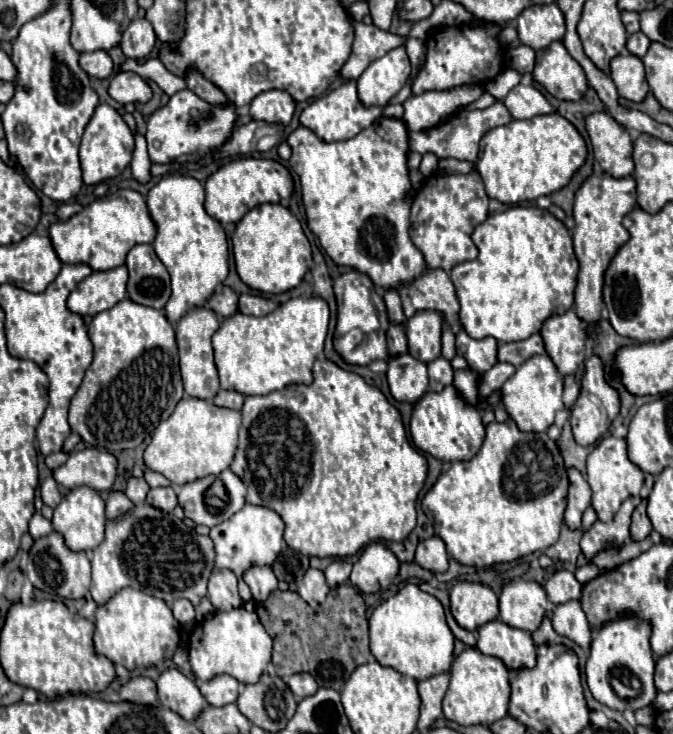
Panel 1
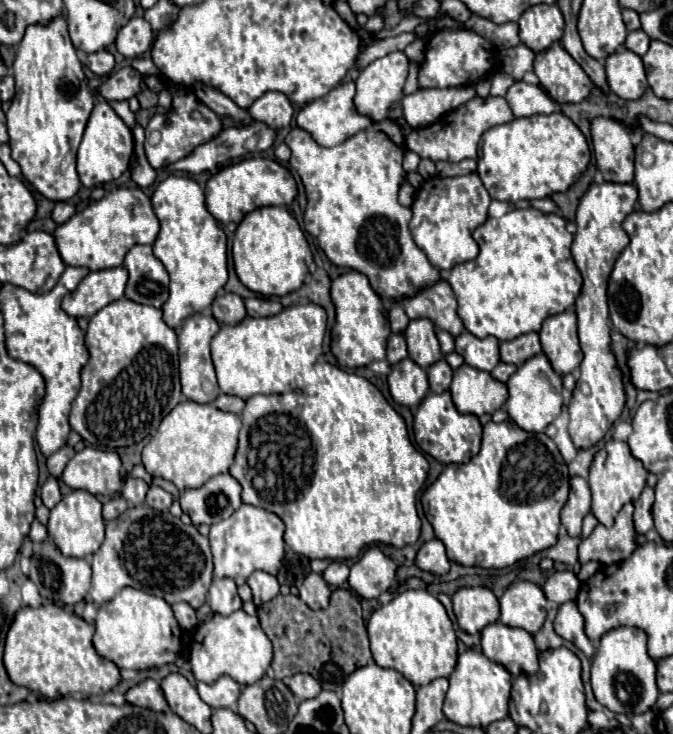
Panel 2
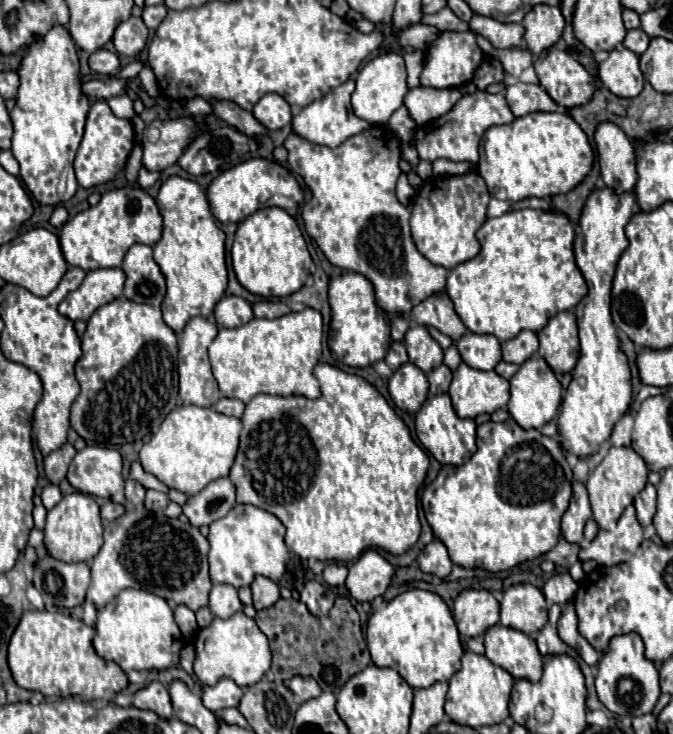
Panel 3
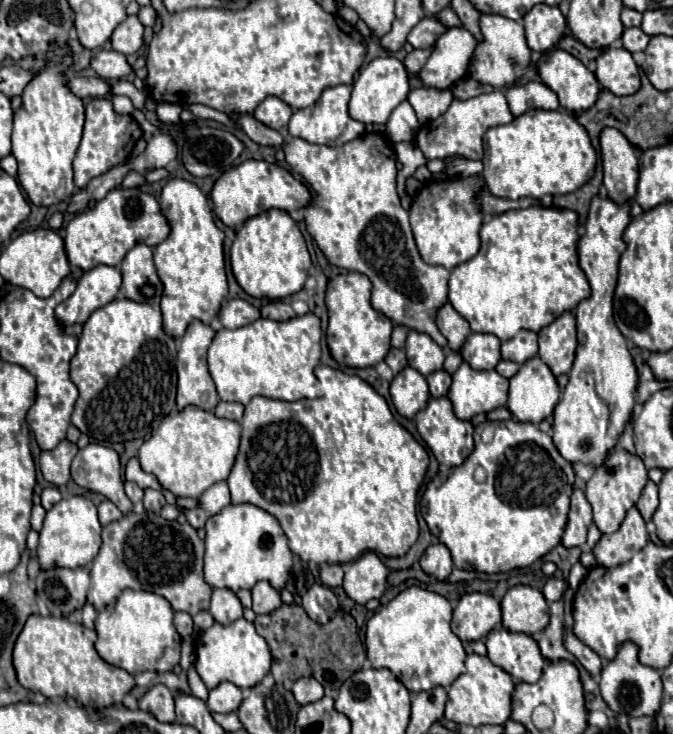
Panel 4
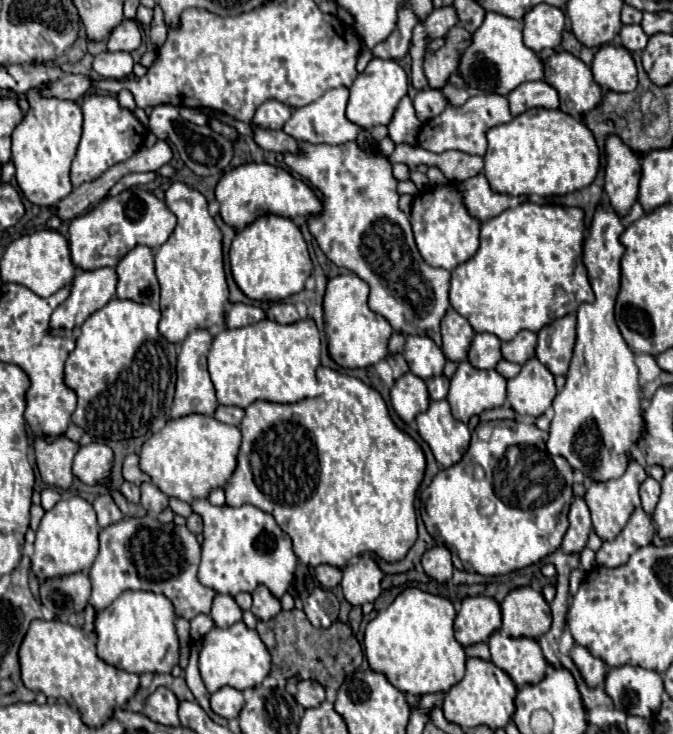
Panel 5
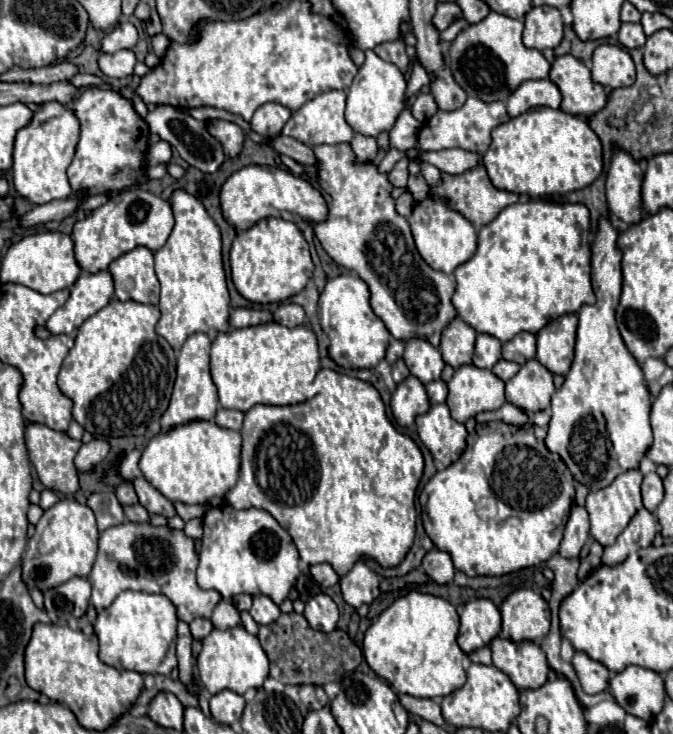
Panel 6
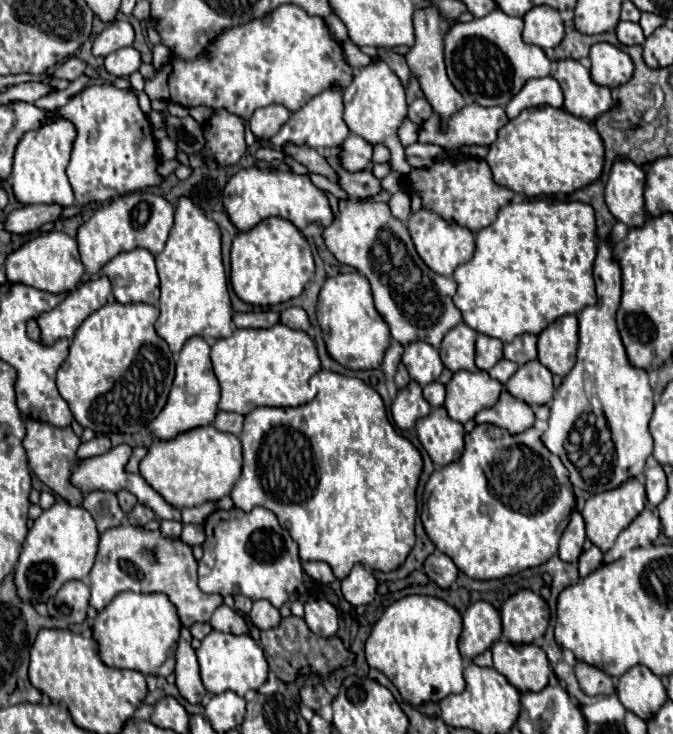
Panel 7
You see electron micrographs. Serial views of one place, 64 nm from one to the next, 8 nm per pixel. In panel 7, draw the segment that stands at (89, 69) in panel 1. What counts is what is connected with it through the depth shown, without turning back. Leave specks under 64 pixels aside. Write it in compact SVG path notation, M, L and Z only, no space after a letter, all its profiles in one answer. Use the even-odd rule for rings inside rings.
M120 48L104 58L104 68L112 76L130 76L140 66L140 54L134 48Z

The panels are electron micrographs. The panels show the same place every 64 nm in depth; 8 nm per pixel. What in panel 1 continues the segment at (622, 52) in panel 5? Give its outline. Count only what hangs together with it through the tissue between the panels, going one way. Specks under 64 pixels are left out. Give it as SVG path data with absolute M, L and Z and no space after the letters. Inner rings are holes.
M620 54L620 56L612 58L610 76L618 88L618 94L626 100L640 102L650 92L646 74L644 74L644 64L638 56Z

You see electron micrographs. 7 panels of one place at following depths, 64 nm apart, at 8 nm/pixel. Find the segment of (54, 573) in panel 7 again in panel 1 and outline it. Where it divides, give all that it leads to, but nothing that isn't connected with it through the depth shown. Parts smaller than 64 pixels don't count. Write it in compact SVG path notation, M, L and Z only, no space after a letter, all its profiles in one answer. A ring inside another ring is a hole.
M78 486L70 494L66 494L62 498L62 502L54 508L52 526L54 526L54 530L62 532L68 548L72 548L76 552L94 550L104 540L104 524L106 524L104 508L106 508L106 502L98 490L94 490L90 486Z

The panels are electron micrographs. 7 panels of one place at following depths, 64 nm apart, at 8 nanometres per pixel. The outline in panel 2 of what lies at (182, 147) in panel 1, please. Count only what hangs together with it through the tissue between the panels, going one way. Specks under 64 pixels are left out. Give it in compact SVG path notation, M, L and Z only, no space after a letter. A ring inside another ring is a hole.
M178 90L176 96L172 98L172 110L168 110L164 116L154 114L150 118L146 134L152 134L154 130L158 130L162 134L162 140L158 146L152 146L146 142L146 156L148 156L150 166L160 170L160 168L192 154L192 150L196 146L202 146L202 144L214 140L222 132L222 118L214 110L210 110L204 102L200 102L190 90Z

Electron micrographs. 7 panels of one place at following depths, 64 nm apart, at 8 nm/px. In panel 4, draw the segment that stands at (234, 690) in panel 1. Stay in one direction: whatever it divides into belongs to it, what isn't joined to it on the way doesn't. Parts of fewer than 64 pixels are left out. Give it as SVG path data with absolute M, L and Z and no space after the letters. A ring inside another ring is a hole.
M220 682L210 690L206 706L210 712L234 712L242 702L242 692L232 682Z

